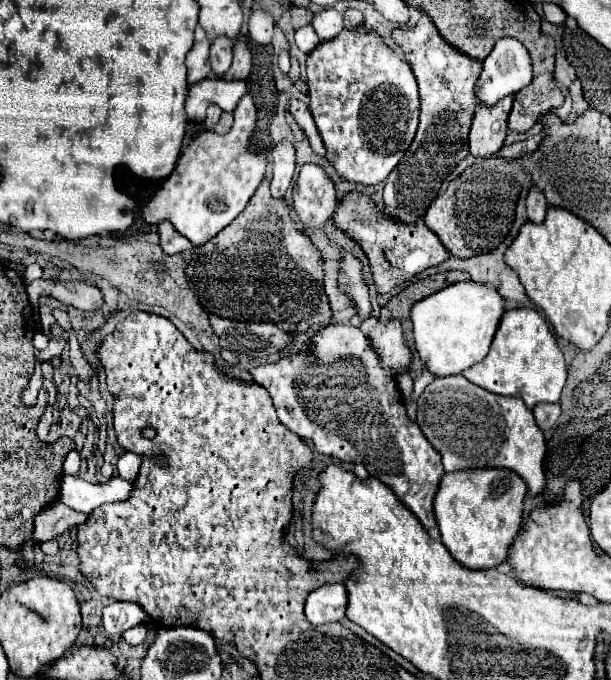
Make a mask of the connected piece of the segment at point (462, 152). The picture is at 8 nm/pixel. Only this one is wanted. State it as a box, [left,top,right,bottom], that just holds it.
[383,15,481,223]

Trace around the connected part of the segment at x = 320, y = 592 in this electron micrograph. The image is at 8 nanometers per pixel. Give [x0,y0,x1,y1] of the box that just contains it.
[305,583,347,627]

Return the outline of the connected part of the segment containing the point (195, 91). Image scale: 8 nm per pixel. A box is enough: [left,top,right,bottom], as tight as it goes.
[185,79,245,121]

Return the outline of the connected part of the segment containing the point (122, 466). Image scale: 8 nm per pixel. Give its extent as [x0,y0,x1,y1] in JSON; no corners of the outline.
[117,451,143,479]

